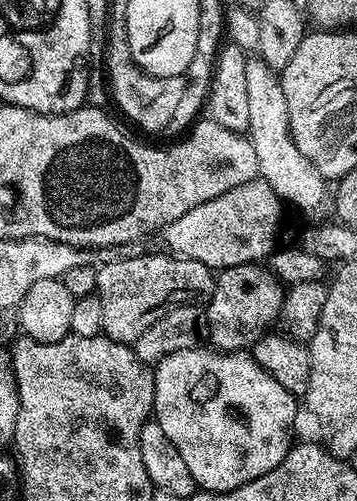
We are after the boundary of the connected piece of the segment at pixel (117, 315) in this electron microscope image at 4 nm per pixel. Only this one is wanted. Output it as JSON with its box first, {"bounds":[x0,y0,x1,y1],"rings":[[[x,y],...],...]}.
{"bounds":[94,255,213,345],"rings":[[[166,255],[131,256],[128,260],[115,260],[96,274],[94,291],[100,304],[102,335],[119,344],[134,345],[143,328],[152,327],[151,312],[168,307],[173,296],[186,301],[202,290],[207,279],[212,279],[213,272],[201,262]]]}

